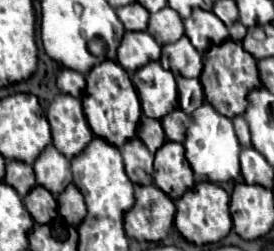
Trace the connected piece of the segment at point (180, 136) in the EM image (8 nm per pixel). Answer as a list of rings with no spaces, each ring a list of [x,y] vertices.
[[[175,109],[173,112],[169,112],[169,116],[163,116],[163,118],[161,118],[161,124],[163,124],[163,130],[165,130],[165,134],[167,134],[167,140],[185,142],[187,130],[185,124],[188,120],[189,116],[181,109]]]

